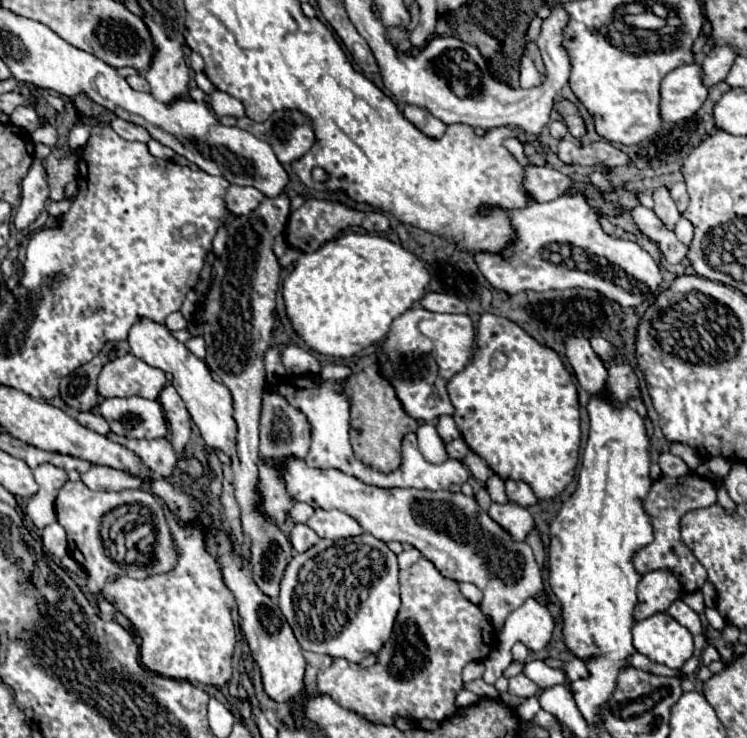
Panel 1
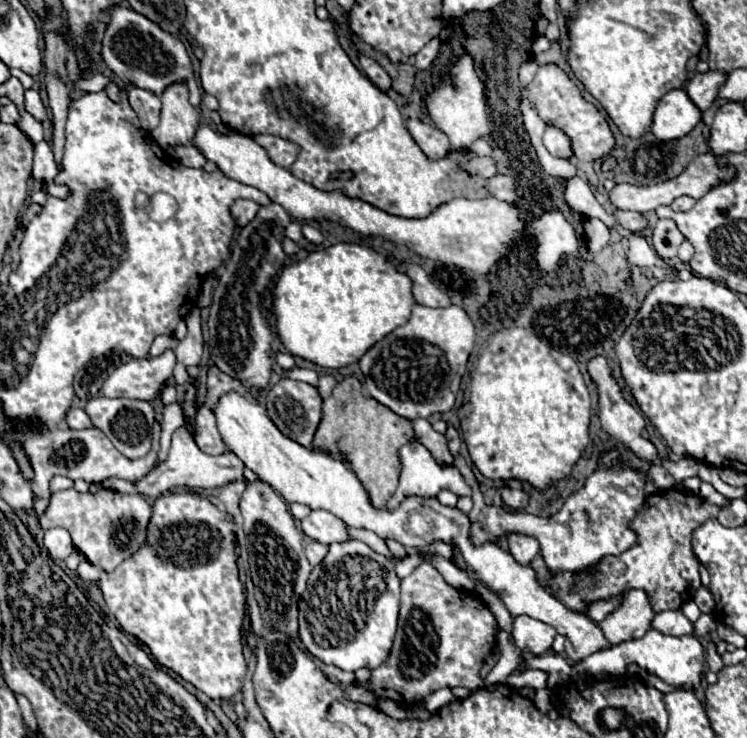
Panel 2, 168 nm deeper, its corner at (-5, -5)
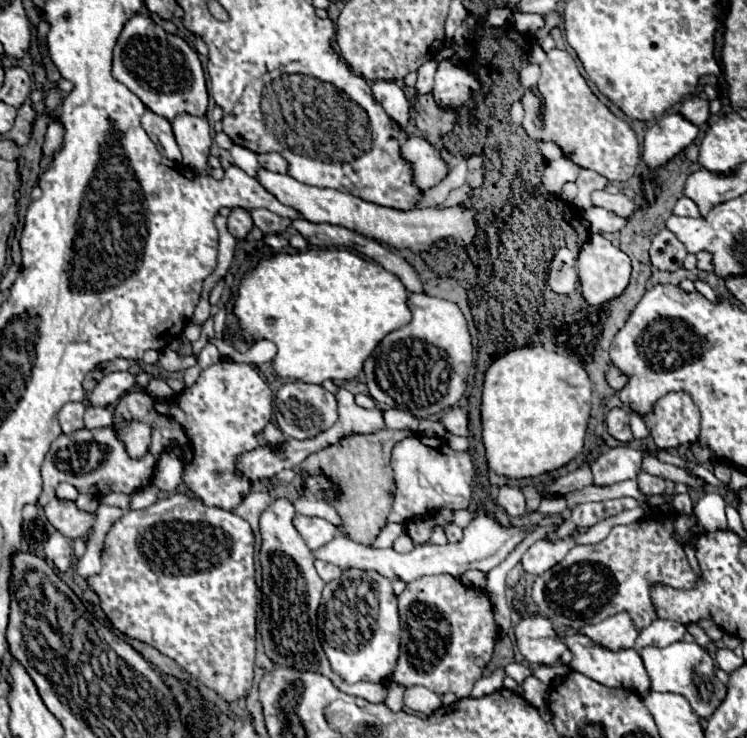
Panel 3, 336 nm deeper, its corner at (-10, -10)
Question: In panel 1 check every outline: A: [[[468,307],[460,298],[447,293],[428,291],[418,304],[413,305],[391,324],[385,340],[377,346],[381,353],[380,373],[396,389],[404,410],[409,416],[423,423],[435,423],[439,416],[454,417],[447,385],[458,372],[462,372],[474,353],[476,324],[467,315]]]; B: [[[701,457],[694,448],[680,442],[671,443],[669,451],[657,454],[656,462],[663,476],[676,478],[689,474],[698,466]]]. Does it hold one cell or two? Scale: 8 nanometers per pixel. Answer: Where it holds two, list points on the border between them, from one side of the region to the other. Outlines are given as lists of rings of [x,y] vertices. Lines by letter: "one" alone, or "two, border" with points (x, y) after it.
A: two, border (418, 304), (431, 311), (466, 314)
B: two, border (669, 451), (677, 455), (691, 470)

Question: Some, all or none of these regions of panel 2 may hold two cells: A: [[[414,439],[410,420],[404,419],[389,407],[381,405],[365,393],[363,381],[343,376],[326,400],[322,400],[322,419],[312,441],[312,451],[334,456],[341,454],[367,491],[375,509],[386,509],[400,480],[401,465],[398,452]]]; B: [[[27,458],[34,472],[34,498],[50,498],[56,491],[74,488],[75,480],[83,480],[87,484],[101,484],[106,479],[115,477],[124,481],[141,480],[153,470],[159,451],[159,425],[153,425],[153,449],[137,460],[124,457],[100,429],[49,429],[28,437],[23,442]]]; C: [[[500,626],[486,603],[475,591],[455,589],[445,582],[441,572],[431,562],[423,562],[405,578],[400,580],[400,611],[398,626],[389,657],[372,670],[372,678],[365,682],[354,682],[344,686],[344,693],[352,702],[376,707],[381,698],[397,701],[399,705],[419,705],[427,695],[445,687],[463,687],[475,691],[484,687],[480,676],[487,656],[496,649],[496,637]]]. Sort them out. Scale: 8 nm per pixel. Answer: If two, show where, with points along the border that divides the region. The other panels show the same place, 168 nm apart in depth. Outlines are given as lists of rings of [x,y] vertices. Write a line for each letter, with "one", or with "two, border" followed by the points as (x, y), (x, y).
A: one
B: two, border (73, 482), (68, 476), (57, 474), (49, 481), (50, 493)
C: one

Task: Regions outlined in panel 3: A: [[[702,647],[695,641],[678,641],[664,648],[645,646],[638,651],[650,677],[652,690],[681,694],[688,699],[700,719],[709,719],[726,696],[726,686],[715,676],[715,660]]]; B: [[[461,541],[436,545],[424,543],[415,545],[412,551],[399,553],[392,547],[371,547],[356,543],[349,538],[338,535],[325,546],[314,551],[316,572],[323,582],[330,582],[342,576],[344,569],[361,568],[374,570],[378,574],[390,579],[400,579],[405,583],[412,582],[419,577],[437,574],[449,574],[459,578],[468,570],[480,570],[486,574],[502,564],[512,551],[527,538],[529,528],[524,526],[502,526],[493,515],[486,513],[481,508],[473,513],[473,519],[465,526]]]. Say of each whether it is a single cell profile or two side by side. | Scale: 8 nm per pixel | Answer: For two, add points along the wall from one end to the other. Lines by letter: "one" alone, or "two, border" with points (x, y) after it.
A: one
B: two, border (315, 559), (318, 558), (334, 563), (342, 571)

